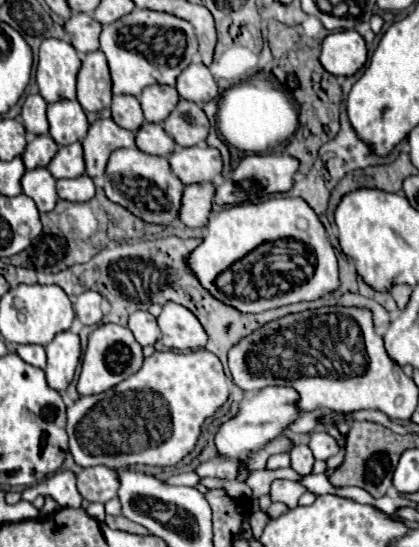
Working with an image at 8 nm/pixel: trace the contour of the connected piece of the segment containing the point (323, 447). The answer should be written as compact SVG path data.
M314 432L308 446L316 460L328 460L330 456L334 456L340 450L338 442L328 432Z

